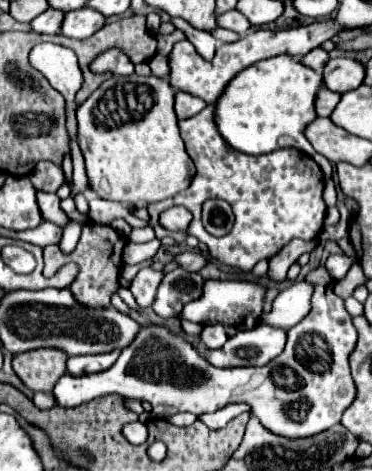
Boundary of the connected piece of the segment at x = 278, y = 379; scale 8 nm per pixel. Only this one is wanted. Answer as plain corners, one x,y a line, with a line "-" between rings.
324,267
310,271
306,275
306,281
314,283
312,309
300,323
288,329
286,349
282,351
282,355
272,359
268,365
218,369
218,367
212,367
206,359
202,359
200,353
192,349
182,337
170,333
166,327
148,325
140,329
132,345
122,351
122,355
110,369
102,373
82,375
82,377
62,375
54,387
56,405
68,409
68,407
78,407
80,403
96,399
100,395
118,393
128,399
148,401
152,405
152,417
170,417
178,411
200,415
200,413
212,413
228,403
246,403
252,415
260,419
260,423
274,435
284,435
288,439
304,439
320,431
326,431
328,427
334,427
336,423
340,423
342,411
356,397
356,387
354,387
354,381
350,377
350,367
348,367
348,355
356,347
356,329
352,325
352,317
344,309
344,301
338,295
334,295
334,281

